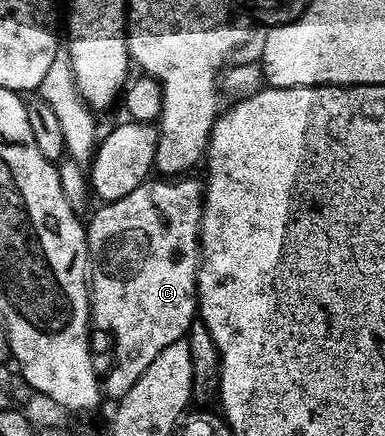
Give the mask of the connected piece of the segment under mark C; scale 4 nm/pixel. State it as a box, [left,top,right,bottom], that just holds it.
[86,177,205,401]

